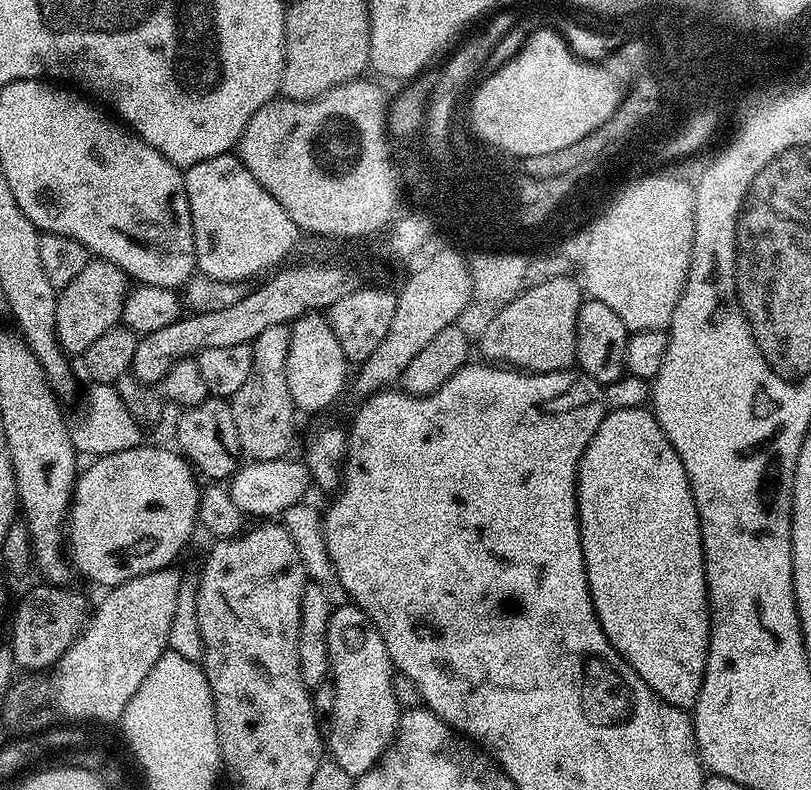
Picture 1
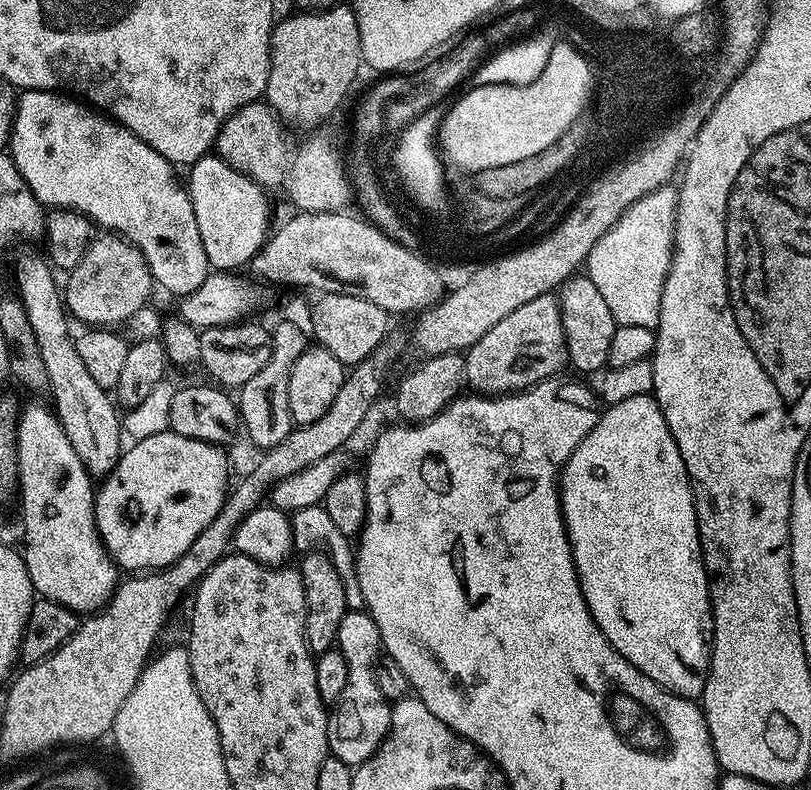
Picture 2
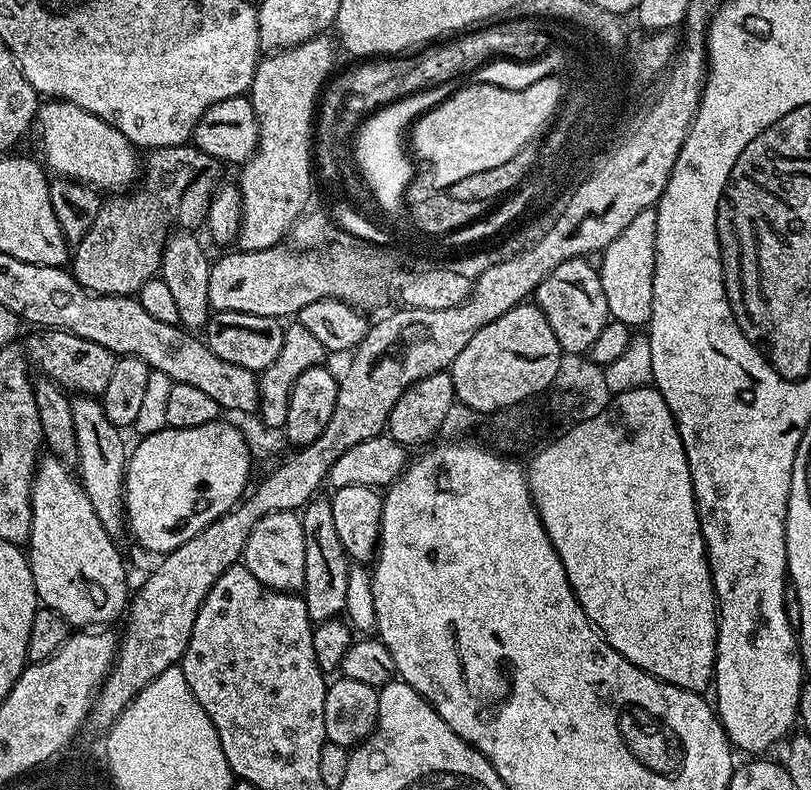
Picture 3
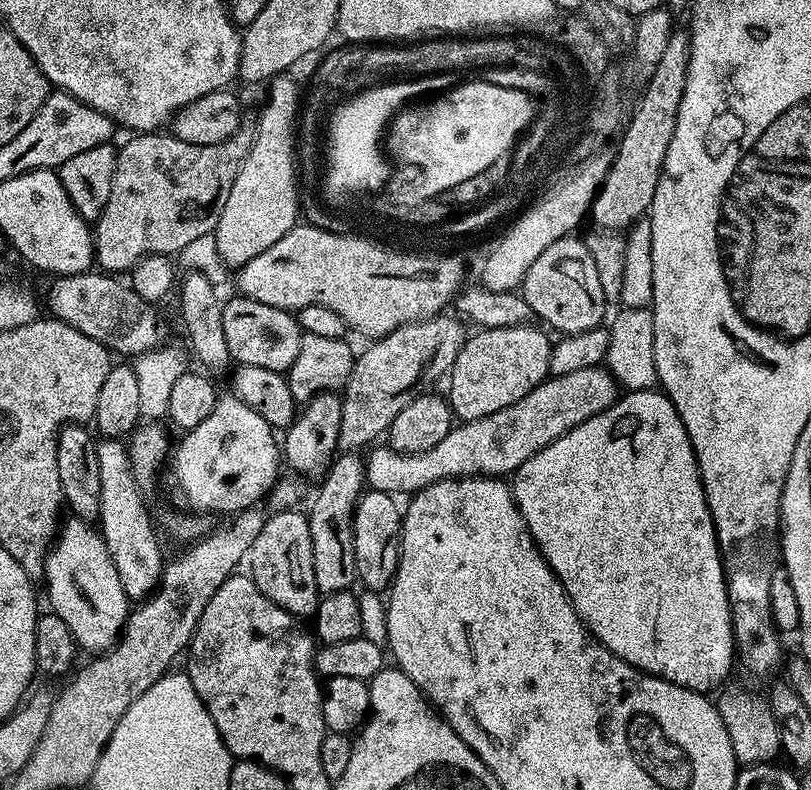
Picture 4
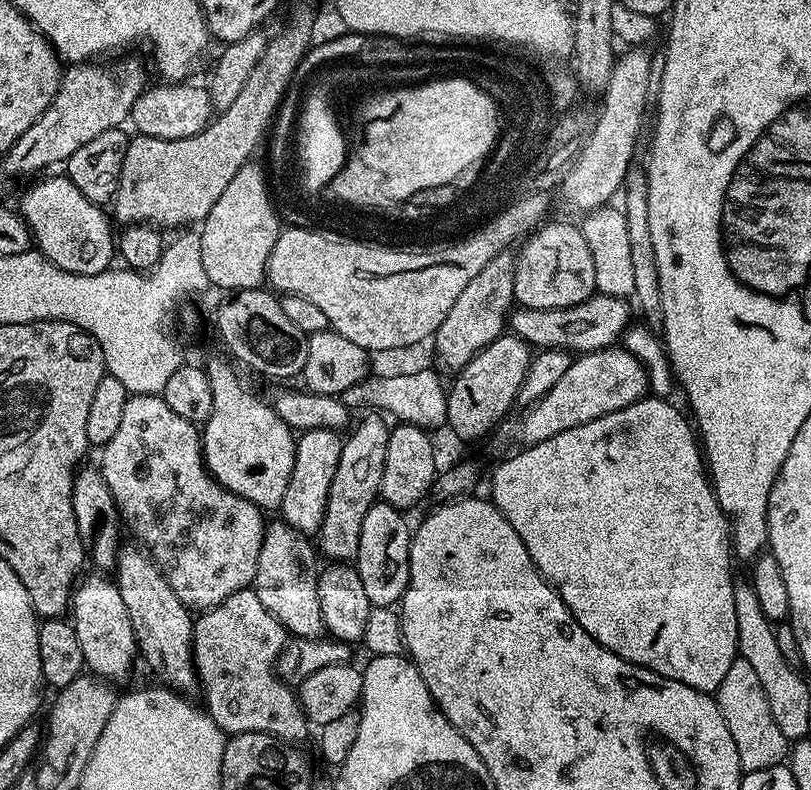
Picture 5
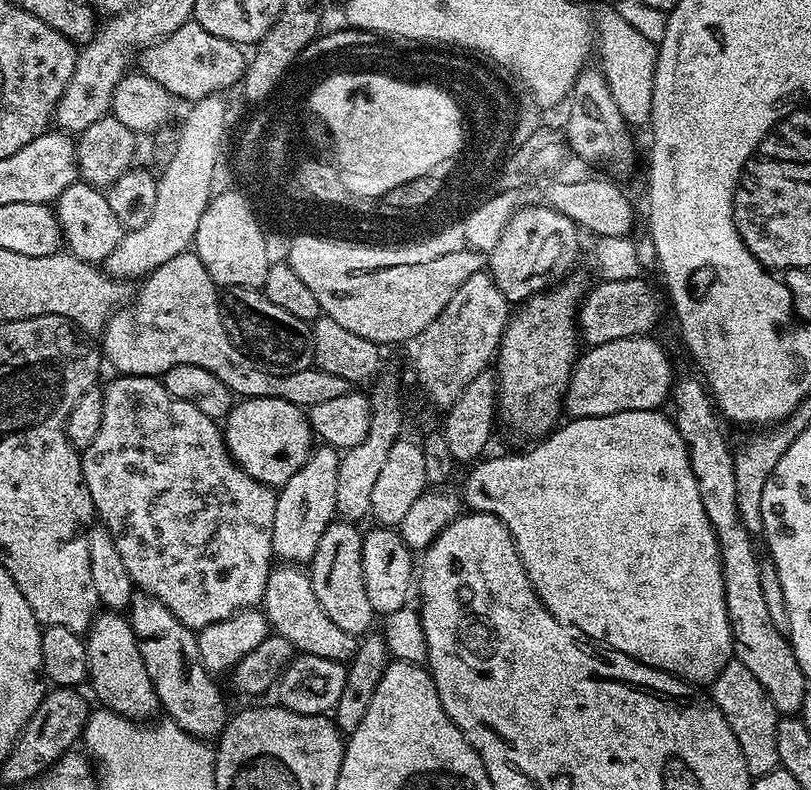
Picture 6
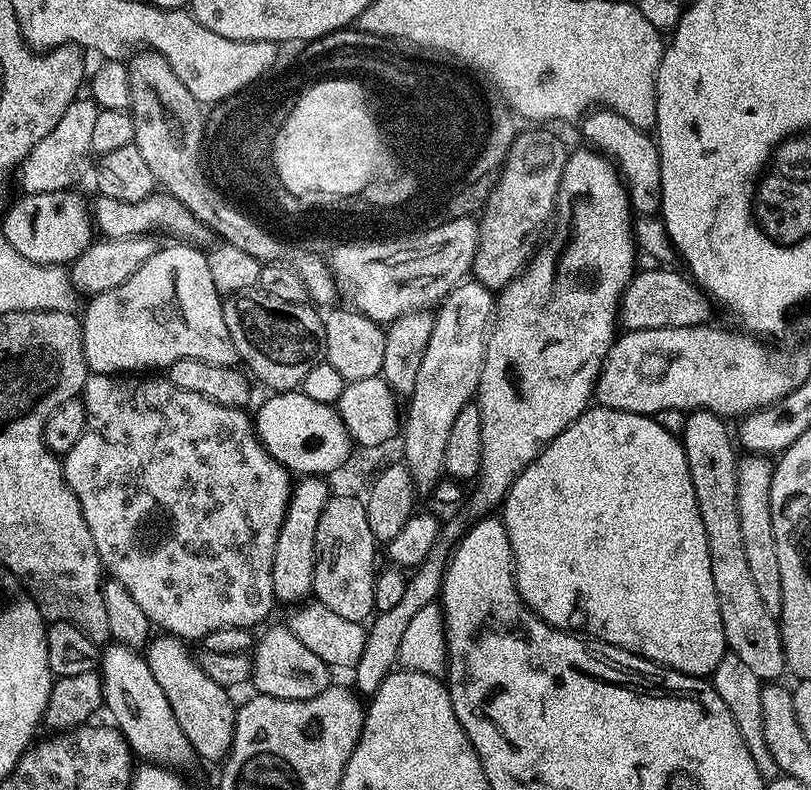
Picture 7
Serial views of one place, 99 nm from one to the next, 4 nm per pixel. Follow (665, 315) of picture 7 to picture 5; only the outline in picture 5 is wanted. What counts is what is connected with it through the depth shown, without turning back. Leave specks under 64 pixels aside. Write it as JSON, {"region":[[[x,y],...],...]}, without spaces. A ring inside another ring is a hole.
{"region":[[[594,294],[586,302],[569,308],[542,310],[520,306],[511,313],[510,328],[515,335],[536,350],[564,349],[569,354],[597,352],[613,347],[623,337],[632,320],[628,303],[629,301],[622,297]]]}

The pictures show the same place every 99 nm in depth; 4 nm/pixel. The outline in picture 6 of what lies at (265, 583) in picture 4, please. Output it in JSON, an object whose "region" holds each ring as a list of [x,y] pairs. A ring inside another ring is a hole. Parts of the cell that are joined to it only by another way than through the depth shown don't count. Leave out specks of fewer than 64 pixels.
{"region":[[[287,562],[277,563],[273,567],[266,578],[262,611],[268,617],[271,631],[286,638],[297,653],[347,662],[356,652],[357,637],[346,634],[346,630],[334,626],[334,622],[326,618],[326,610],[322,610],[322,606],[318,606],[318,598],[314,598],[311,575],[303,567]]]}

